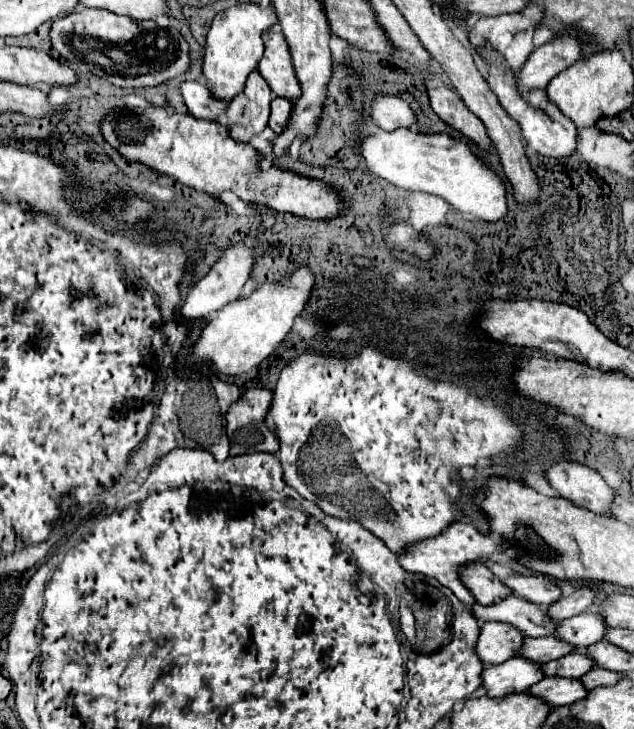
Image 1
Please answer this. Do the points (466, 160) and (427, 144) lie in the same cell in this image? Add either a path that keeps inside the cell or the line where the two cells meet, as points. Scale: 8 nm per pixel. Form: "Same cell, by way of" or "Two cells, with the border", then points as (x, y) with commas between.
Same cell, by way of (452, 154), (439, 153)

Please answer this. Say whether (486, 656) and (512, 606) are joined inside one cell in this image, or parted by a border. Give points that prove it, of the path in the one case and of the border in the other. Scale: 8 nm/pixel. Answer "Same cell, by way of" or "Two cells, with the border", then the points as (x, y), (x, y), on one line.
Two cells, with the border (480, 623), (488, 621), (507, 623), (508, 625), (514, 626), (518, 631), (520, 631), (520, 633), (523, 636)

